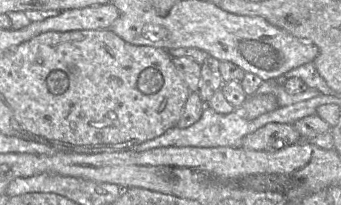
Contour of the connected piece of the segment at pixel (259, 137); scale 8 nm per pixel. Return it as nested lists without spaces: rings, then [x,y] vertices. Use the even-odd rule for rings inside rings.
[[[271,122],[246,135],[242,140],[242,148],[275,152],[302,140],[293,125]]]

